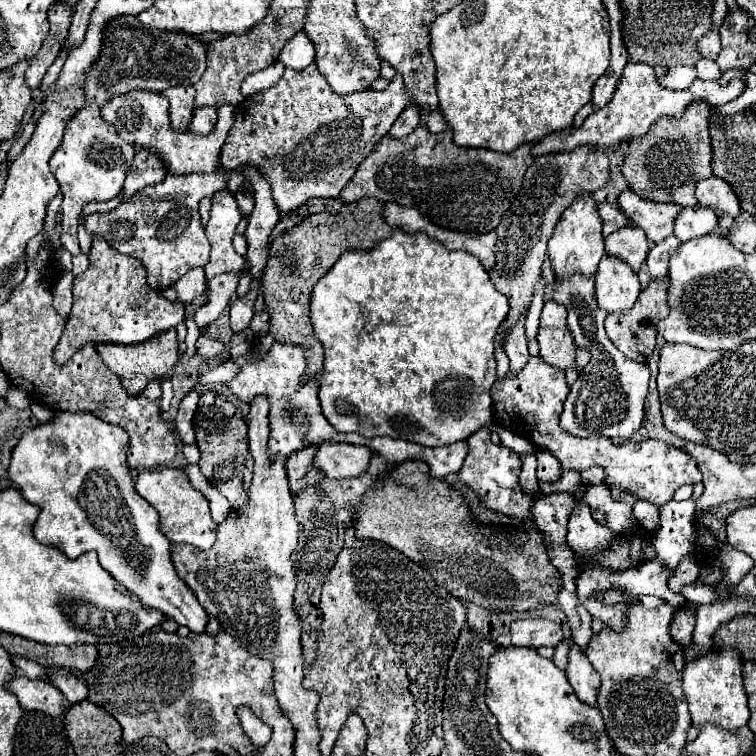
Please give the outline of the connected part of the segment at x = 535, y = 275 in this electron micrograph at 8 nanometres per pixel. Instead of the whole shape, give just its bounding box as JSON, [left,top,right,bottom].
[490,146,608,334]

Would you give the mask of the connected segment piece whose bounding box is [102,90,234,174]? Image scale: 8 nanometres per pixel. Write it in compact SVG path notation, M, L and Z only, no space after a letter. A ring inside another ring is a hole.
M130 90L128 94L116 94L112 96L104 106L102 106L102 118L110 124L114 124L118 136L126 142L132 142L134 146L142 146L146 150L150 150L152 154L160 156L166 164L170 174L194 174L194 172L214 172L220 164L220 148L224 146L228 132L234 122L234 108L231 105L222 105L217 109L217 122L212 130L212 134L208 136L200 136L200 134L192 134L192 132L176 132L170 126L170 118L168 118L168 100L162 94L156 92L148 92L148 90Z

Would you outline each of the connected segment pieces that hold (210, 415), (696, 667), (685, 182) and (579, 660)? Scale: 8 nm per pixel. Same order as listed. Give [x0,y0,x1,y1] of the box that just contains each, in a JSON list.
[[196,392,248,508],[682,648,748,730],[622,100,712,206],[568,644,600,706]]

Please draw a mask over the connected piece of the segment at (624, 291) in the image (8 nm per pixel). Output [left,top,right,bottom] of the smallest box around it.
[596,256,640,312]

